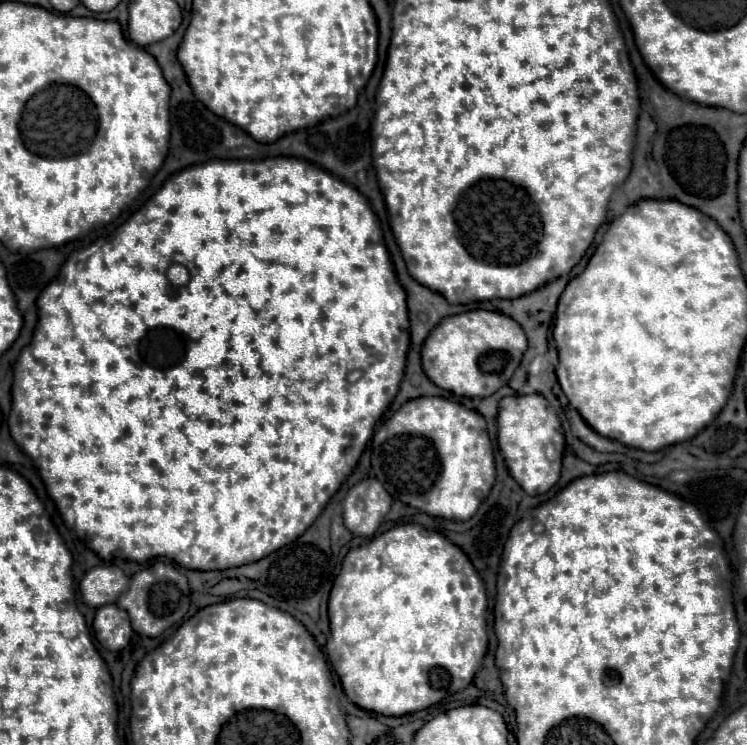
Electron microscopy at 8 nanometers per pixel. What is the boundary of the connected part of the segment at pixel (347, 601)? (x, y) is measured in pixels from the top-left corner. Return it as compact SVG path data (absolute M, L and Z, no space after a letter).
M399 524L399 526L393 526L391 530L383 532L381 536L373 538L371 542L347 552L341 574L335 578L331 596L329 596L330 635L324 648L326 652L333 652L331 664L333 664L343 690L351 702L355 702L359 708L369 710L369 712L377 712L377 714L385 714L385 716L403 716L403 714L411 714L411 712L429 708L429 706L441 702L443 698L465 690L471 684L488 649L486 612L487 594L485 594L483 580L479 578L479 574L473 568L473 564L469 562L469 558L463 554L463 550L459 546L455 546L453 542L449 542L443 534L429 532L421 524Z

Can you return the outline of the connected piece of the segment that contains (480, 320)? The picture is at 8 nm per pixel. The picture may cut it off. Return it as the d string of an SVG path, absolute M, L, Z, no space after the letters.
M471 310L443 318L425 338L421 350L421 366L431 382L455 396L491 396L495 394L521 362L527 350L523 328L509 316L487 310Z

